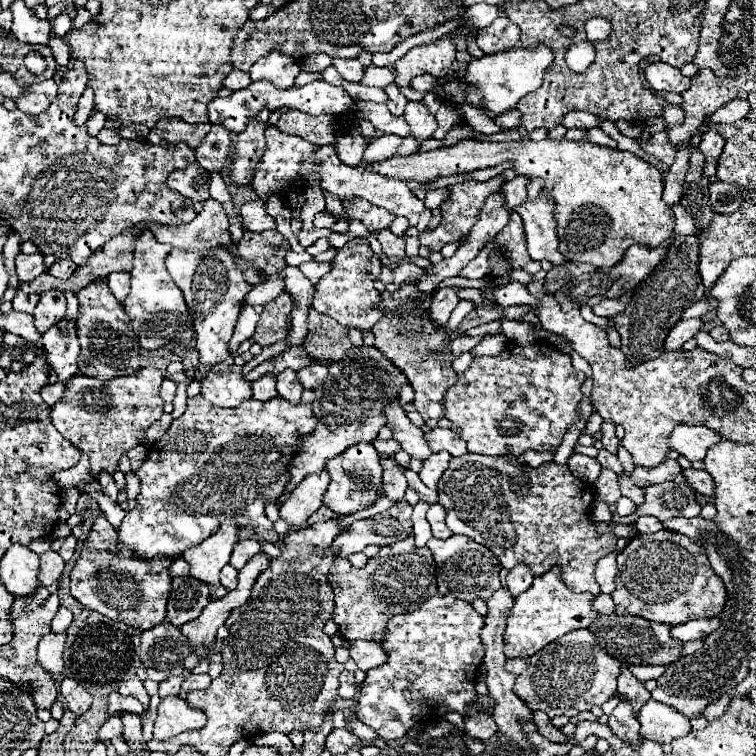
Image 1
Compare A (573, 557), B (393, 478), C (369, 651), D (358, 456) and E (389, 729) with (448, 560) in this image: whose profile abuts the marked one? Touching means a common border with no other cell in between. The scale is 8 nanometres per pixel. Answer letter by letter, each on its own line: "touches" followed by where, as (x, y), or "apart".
A: touches (482, 545)
B: apart
C: apart
D: apart
E: touches (455, 596)

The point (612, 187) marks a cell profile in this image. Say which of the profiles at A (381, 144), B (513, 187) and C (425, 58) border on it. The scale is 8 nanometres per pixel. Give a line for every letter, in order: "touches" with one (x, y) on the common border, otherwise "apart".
A: touches (378, 160)
B: touches (524, 175)
C: apart

